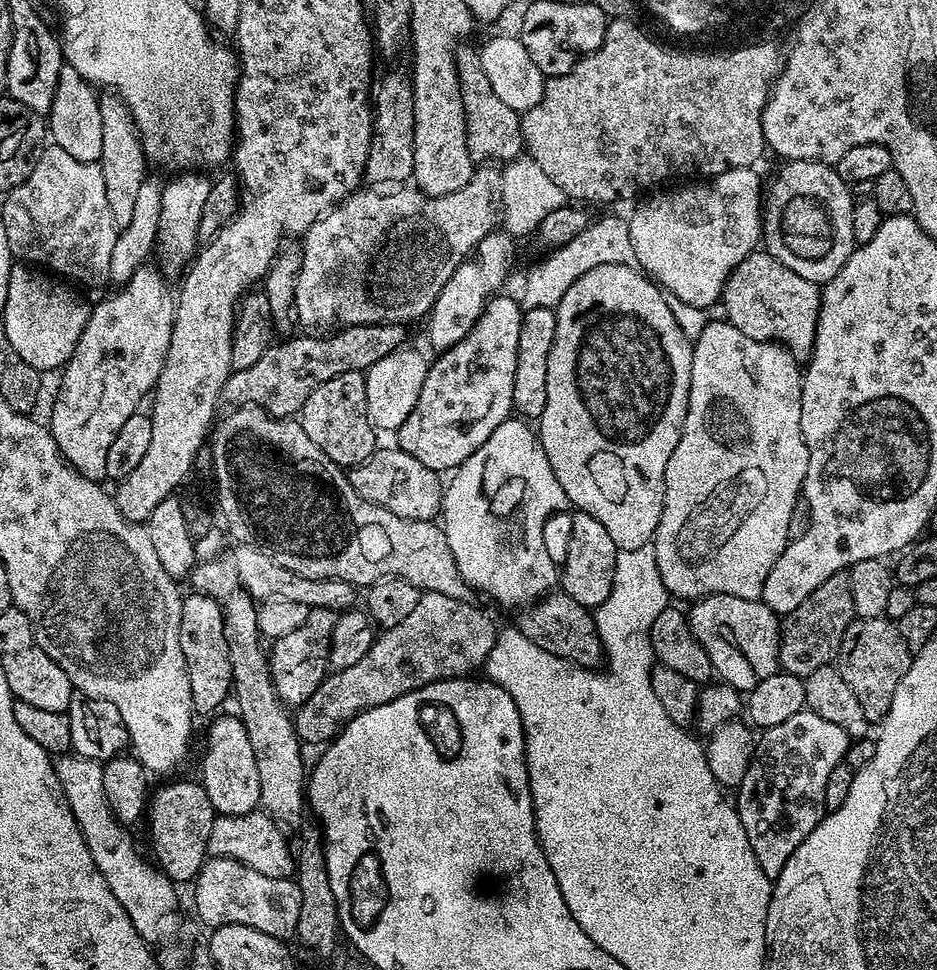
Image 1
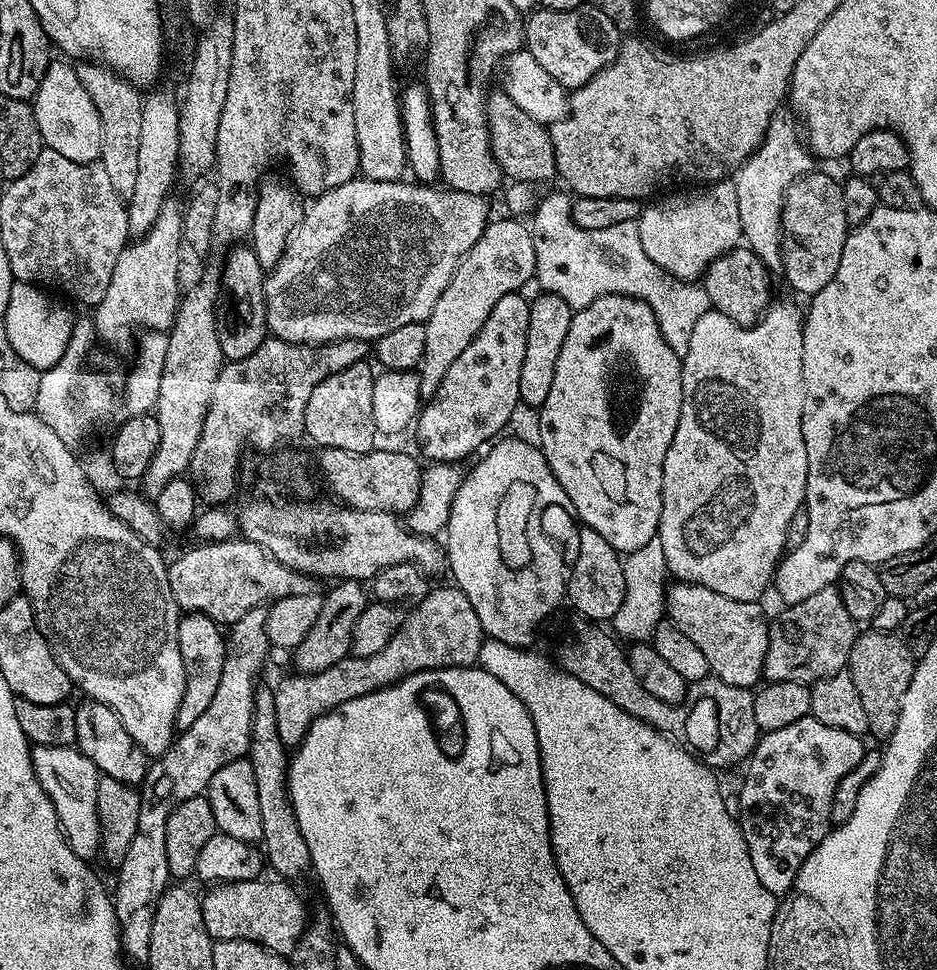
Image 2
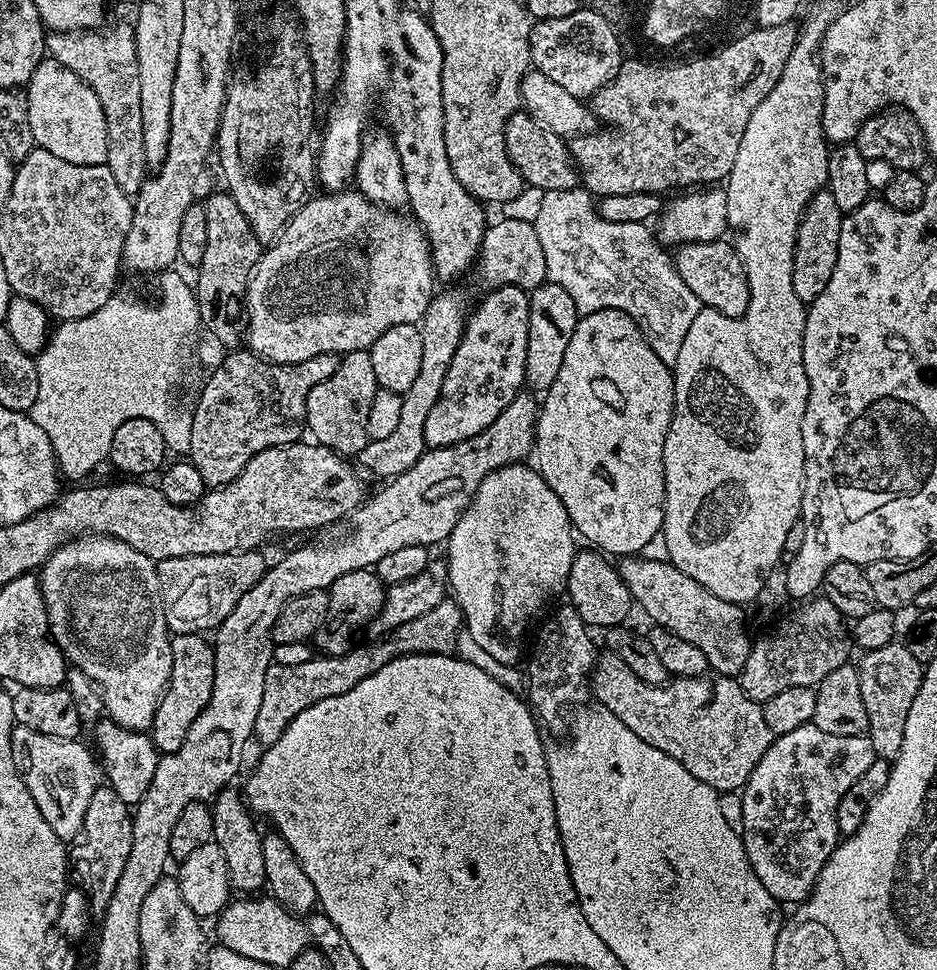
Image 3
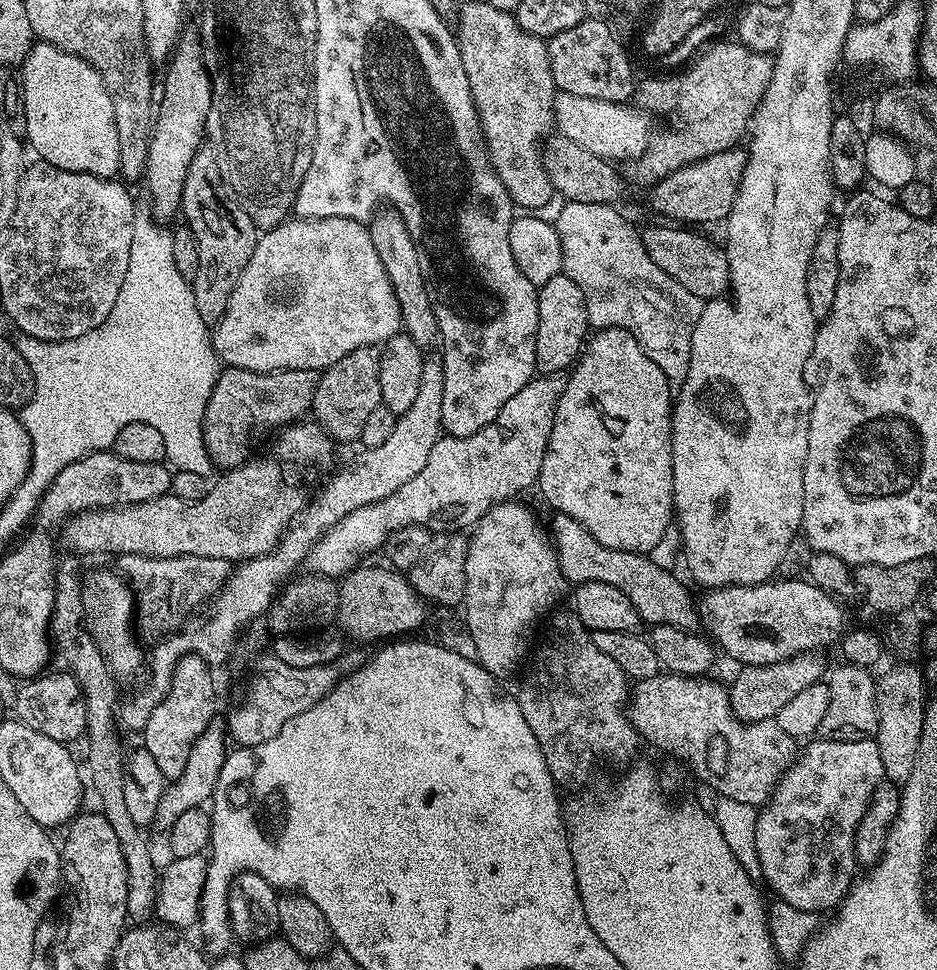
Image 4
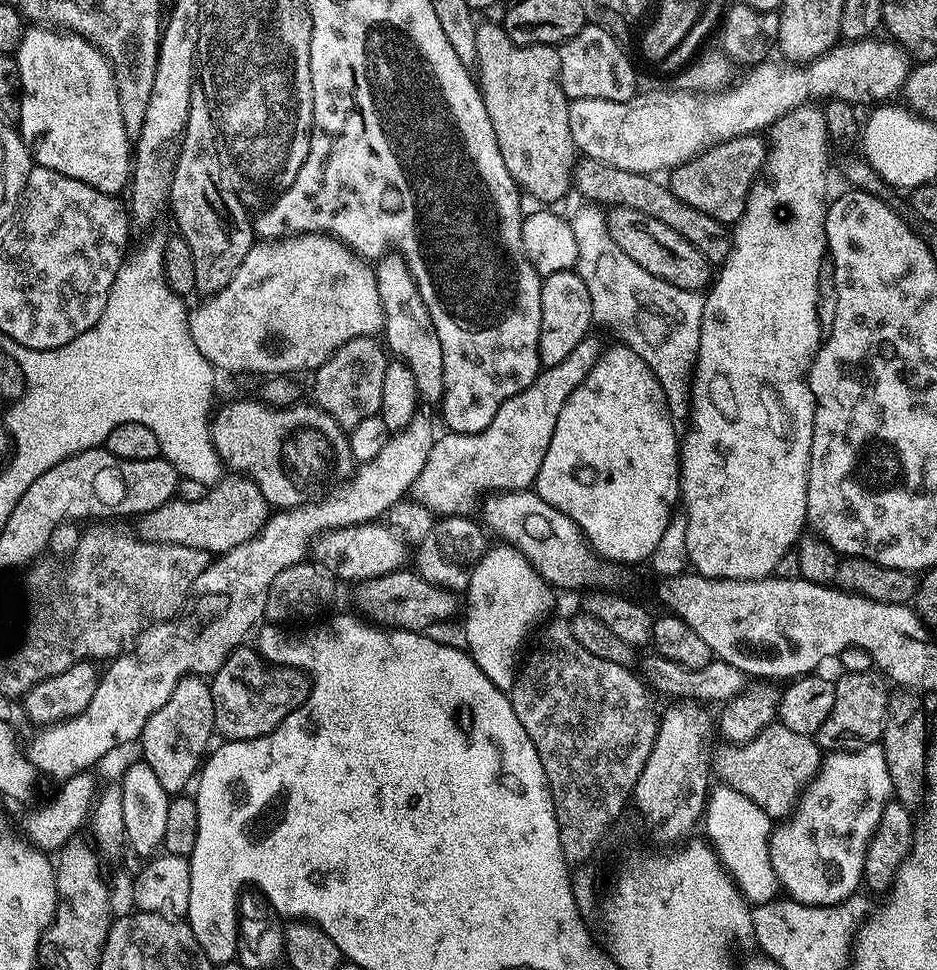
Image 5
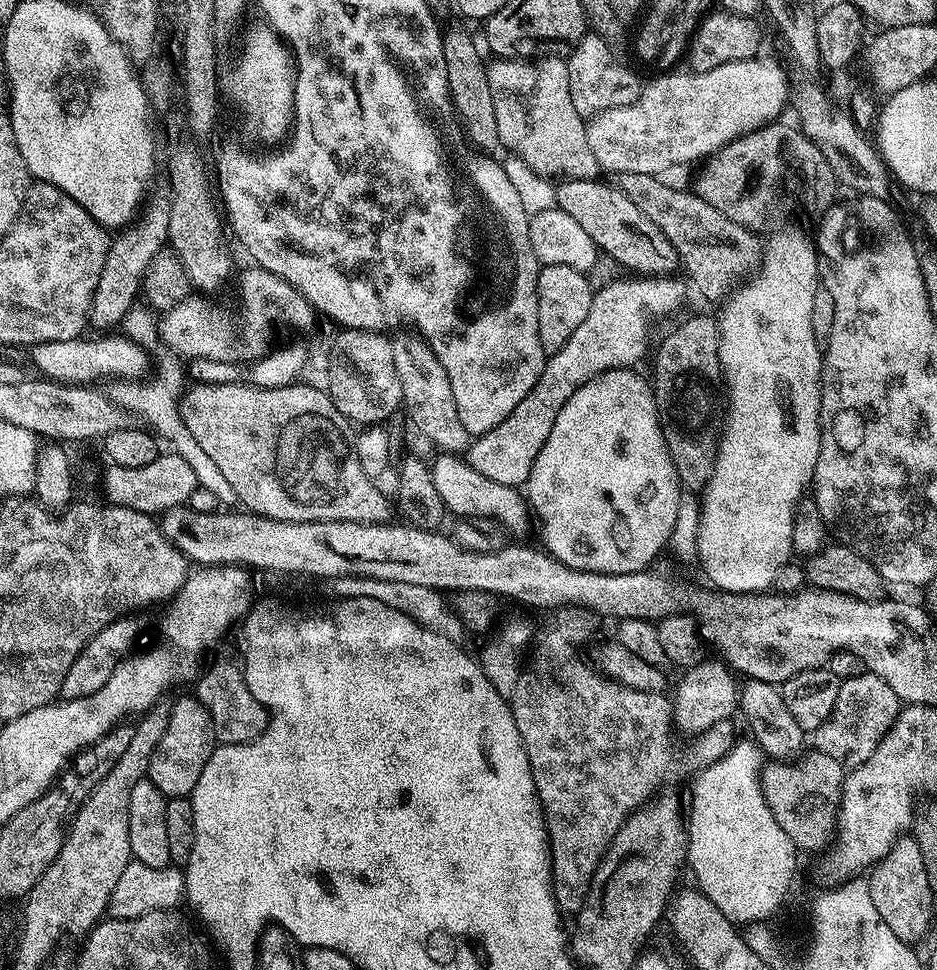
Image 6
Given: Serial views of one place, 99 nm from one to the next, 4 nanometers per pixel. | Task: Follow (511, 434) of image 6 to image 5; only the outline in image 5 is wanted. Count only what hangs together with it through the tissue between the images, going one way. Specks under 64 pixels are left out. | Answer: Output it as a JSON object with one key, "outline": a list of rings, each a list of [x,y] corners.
{"outline":[[[596,334],[584,336],[558,366],[541,367],[526,390],[514,394],[514,398],[506,398],[486,430],[474,434],[445,431],[444,437],[433,443],[426,466],[422,466],[422,474],[416,479],[414,492],[420,503],[434,514],[448,517],[471,513],[476,495],[478,500],[481,494],[531,489],[538,478],[538,470],[542,470],[542,458],[546,458],[546,449],[550,447],[550,438],[554,438],[554,426],[558,414],[562,414],[562,406],[566,406],[566,398],[570,398],[586,374],[590,374],[601,351]]]}

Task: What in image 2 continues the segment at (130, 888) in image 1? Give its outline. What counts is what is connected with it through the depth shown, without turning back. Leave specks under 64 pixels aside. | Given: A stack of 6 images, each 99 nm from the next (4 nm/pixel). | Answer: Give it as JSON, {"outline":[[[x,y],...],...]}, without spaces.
{"outline":[[[41,744],[32,748],[34,774],[42,790],[50,798],[60,819],[60,829],[68,838],[68,844],[84,860],[95,861],[101,851],[100,823],[98,822],[98,782],[101,773],[97,772],[94,762],[80,753],[75,746],[67,748],[47,748]]]}

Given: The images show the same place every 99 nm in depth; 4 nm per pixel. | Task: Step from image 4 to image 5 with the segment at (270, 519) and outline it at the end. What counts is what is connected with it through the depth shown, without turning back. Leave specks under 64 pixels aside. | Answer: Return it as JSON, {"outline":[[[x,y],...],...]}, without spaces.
{"outline":[[[228,474],[225,475],[223,480],[211,485],[208,493],[198,502],[179,498],[167,500],[162,506],[158,506],[158,510],[147,513],[143,517],[142,523],[144,523],[145,528],[143,531],[153,540],[177,544],[178,546],[194,546],[209,554],[223,554],[257,535],[260,529],[264,527],[264,521],[268,519],[269,515],[270,512],[265,505],[264,495],[258,490],[256,483],[243,474]]]}

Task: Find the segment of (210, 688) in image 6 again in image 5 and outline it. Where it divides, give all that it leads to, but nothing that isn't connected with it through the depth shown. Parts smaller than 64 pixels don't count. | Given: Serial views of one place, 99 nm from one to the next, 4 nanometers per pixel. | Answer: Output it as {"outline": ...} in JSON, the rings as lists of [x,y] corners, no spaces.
{"outline":[[[243,644],[232,651],[209,681],[216,732],[225,741],[253,740],[270,734],[308,697],[310,680],[307,675],[292,670],[289,671],[288,684],[279,684],[264,673],[259,654],[248,647]]]}

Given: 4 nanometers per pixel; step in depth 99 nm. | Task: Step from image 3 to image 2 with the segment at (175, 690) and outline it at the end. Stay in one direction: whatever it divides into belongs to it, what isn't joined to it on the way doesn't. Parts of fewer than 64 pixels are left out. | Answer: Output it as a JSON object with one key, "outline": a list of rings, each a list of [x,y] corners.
{"outline":[[[190,612],[181,617],[174,628],[184,667],[184,693],[176,714],[177,733],[194,726],[194,722],[198,722],[198,718],[202,718],[206,706],[210,706],[210,701],[214,698],[215,691],[218,690],[218,678],[222,676],[226,643],[226,636],[221,625],[217,624],[215,620],[211,620],[206,614]]]}

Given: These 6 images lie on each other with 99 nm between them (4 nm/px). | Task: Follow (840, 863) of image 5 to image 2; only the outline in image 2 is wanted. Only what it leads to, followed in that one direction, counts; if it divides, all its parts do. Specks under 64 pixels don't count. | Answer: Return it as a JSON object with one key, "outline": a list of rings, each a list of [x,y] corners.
{"outline":[[[811,714],[804,716],[798,722],[790,722],[790,726],[782,726],[782,730],[764,732],[757,740],[756,749],[754,749],[746,764],[748,773],[744,776],[744,785],[740,788],[738,819],[740,829],[742,829],[746,838],[746,846],[750,850],[750,858],[754,862],[754,871],[758,874],[759,880],[762,881],[762,886],[766,886],[766,890],[770,890],[774,894],[791,893],[792,884],[796,880],[802,862],[806,862],[806,858],[817,848],[824,835],[830,830],[830,806],[834,802],[834,790],[838,786],[838,782],[842,782],[842,778],[846,774],[850,774],[850,770],[854,770],[854,766],[858,766],[858,762],[862,762],[866,751],[866,744],[864,743],[865,741],[861,737],[846,734],[846,730],[834,730],[834,726],[822,726],[822,722],[815,720]]]}

